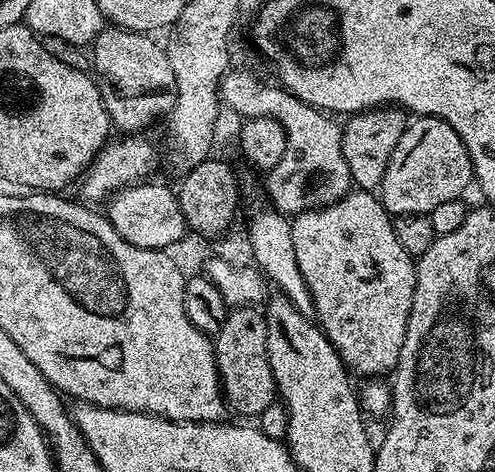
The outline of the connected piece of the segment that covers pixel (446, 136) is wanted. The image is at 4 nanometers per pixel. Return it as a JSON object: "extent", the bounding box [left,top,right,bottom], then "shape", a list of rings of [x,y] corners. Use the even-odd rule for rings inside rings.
{"extent":[379,115,474,216],"shape":[[[422,115],[414,118],[406,126],[403,137],[399,137],[399,145],[391,153],[387,161],[387,169],[383,173],[383,181],[379,188],[379,198],[390,216],[428,215],[435,205],[443,205],[443,201],[462,198],[469,183],[474,182],[471,157],[455,129],[447,125],[447,121],[435,118],[434,115]]]}

